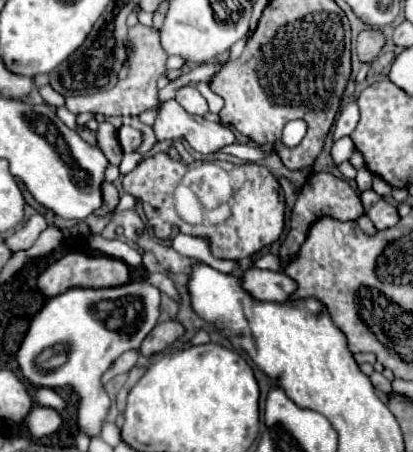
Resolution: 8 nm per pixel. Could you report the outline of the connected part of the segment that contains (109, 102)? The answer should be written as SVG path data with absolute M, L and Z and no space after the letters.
M136 25L128 33L128 41L134 45L134 53L128 59L130 61L130 73L124 81L118 81L118 85L110 91L102 91L98 95L88 95L88 97L68 97L66 99L66 109L76 113L104 113L108 115L130 115L136 117L146 109L152 109L158 105L158 89L156 81L158 77L166 71L166 51L162 51L158 31L150 31L150 27Z

